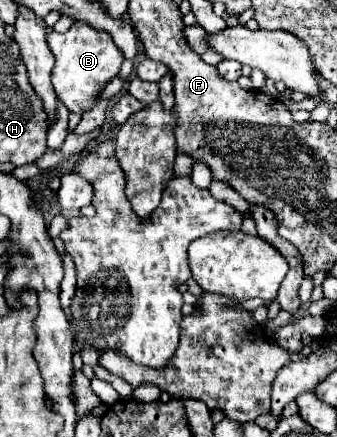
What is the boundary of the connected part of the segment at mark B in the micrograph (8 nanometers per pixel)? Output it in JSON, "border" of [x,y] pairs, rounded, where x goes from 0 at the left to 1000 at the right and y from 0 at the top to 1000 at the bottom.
{"border":[[[223,50],[199,73],[145,73],[139,82],[145,110],[163,124],[163,156],[157,156],[157,197],[169,211],[169,224],[228,261],[252,261],[276,247],[282,220],[294,206],[353,165],[371,128],[359,124],[359,110],[323,87],[323,78],[300,69],[276,69],[258,50]]]}

